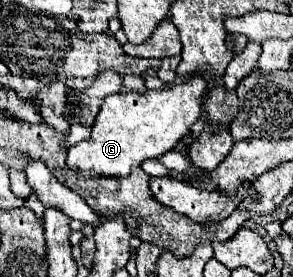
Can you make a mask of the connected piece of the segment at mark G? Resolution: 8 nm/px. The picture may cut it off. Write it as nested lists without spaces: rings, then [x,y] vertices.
[[[190,76],[172,88],[148,90],[146,94],[120,92],[108,96],[96,116],[92,136],[68,148],[68,168],[76,170],[82,178],[128,176],[134,166],[140,166],[148,158],[160,158],[190,132],[190,126],[200,118],[204,92],[206,80],[202,80],[202,76]]]

